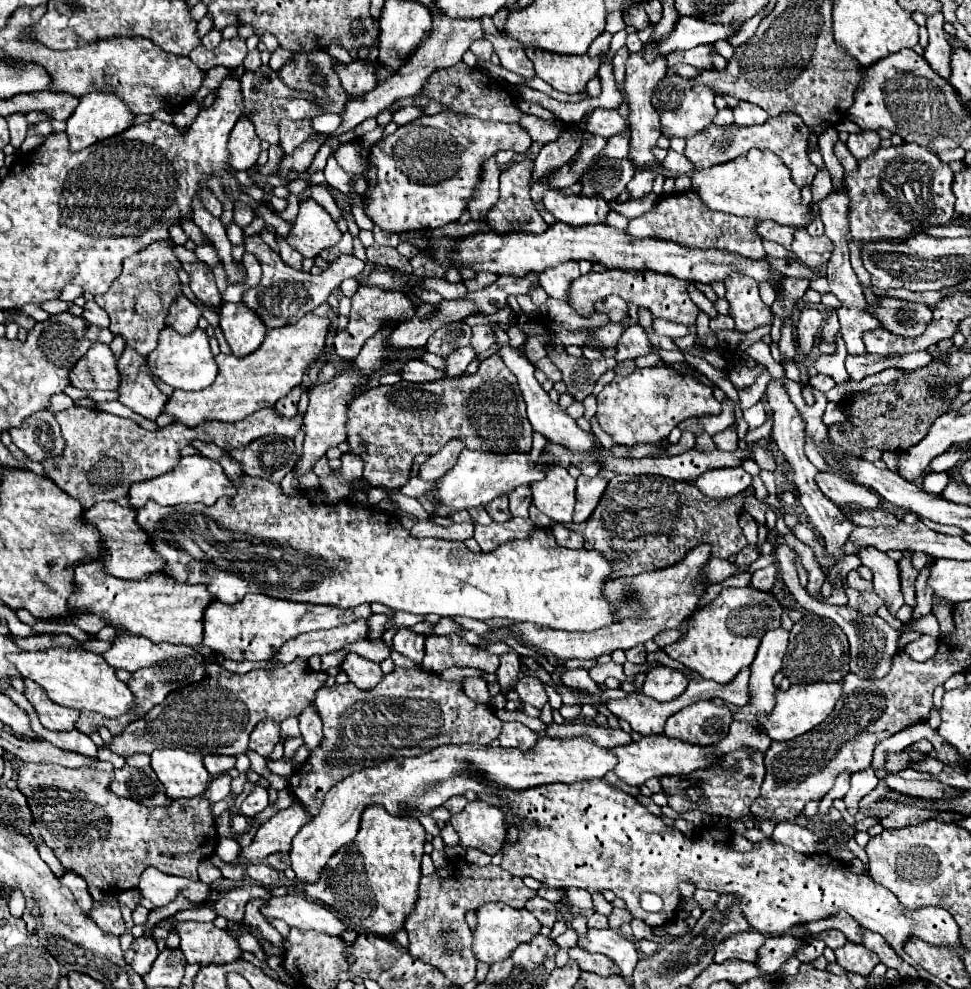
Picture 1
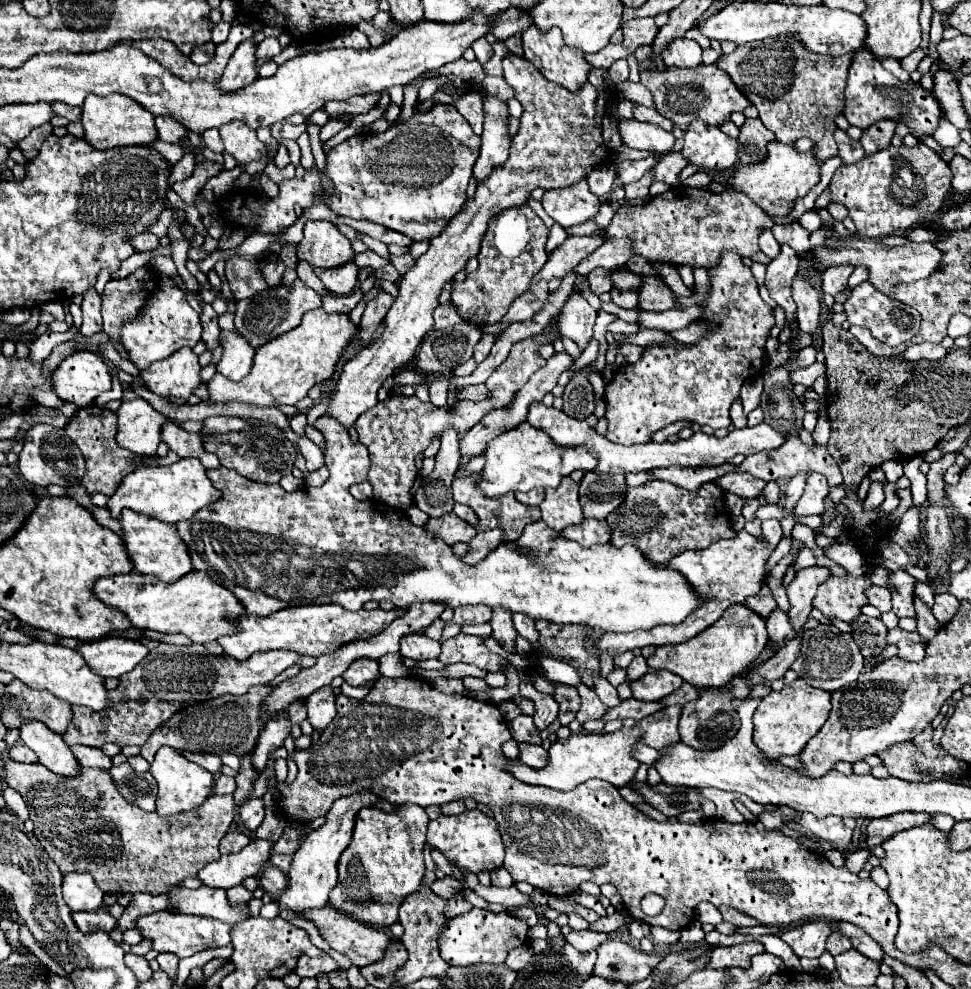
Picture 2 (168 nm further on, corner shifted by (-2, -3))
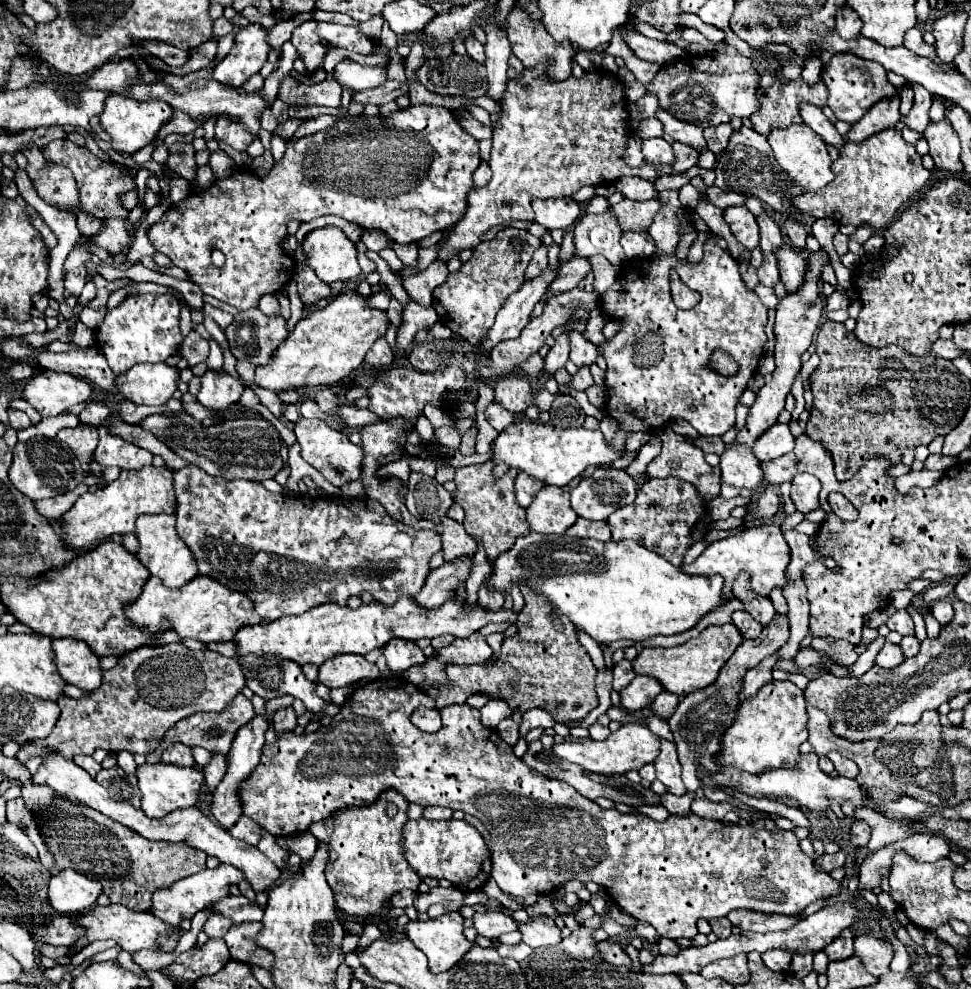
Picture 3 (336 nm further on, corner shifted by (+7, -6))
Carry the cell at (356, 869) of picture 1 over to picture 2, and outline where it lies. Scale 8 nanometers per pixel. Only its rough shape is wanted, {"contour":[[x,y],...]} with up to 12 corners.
{"contour":[[362,808],[330,904],[376,928],[422,884],[428,816]]}

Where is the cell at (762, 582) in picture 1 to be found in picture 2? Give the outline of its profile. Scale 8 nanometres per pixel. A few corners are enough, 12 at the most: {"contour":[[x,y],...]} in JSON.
{"contour":[[770,588],[748,598],[744,606],[766,620],[776,608]]}

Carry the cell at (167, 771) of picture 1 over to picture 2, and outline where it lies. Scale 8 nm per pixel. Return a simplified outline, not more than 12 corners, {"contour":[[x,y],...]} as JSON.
{"contour":[[164,746],[150,774],[160,816],[188,812],[212,794],[214,776]]}

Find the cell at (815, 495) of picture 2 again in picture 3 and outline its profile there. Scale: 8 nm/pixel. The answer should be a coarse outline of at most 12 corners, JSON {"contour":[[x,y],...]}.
{"contour":[[801,473],[797,511],[807,515],[819,507],[819,479]]}

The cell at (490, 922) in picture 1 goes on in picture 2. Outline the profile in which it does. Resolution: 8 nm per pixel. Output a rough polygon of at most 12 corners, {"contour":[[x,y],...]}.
{"contour":[[472,908],[438,948],[450,966],[502,964],[528,940],[524,920]]}

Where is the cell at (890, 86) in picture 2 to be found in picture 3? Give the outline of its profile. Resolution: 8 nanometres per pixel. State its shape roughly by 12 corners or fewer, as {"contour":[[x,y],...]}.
{"contour":[[849,53],[823,65],[827,105],[855,125],[897,91],[883,65]]}

